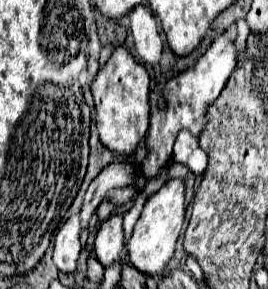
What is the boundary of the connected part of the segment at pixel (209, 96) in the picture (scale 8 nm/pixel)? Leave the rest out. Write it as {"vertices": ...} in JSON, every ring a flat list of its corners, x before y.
{"vertices":[[221,33,213,39,213,43,209,45,207,53,187,71,179,73,177,77,169,79,163,87,163,97,165,97,165,111,157,111,151,115,151,127,149,133,145,137,145,145,149,147,149,155,143,161,143,175,145,177,155,177,159,173,159,169,167,163,167,159,171,157,173,151,173,143,175,137,181,129,187,129,193,135,199,135,205,123,205,111,207,105,211,105,219,93,223,91,227,79,231,77,231,73,237,67,237,49,235,43,227,37,227,33]]}

